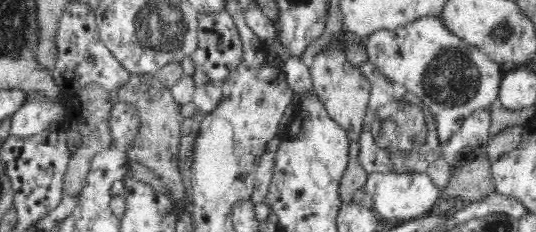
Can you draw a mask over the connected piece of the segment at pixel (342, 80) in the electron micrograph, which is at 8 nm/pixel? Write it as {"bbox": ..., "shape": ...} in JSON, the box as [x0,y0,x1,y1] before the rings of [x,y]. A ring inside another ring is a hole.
{"bbox":[309,39,372,141],"shape":[[[334,39],[313,57],[309,73],[315,91],[323,101],[325,109],[331,114],[331,118],[345,128],[351,139],[359,141],[372,93],[371,82],[363,74],[362,67],[351,65],[346,51],[338,40]]]}

